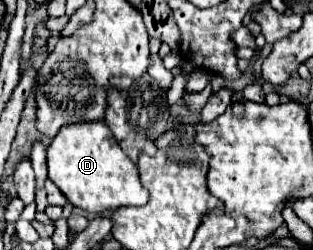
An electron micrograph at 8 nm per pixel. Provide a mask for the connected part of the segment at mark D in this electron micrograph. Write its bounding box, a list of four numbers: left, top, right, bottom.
[47,122,149,214]

